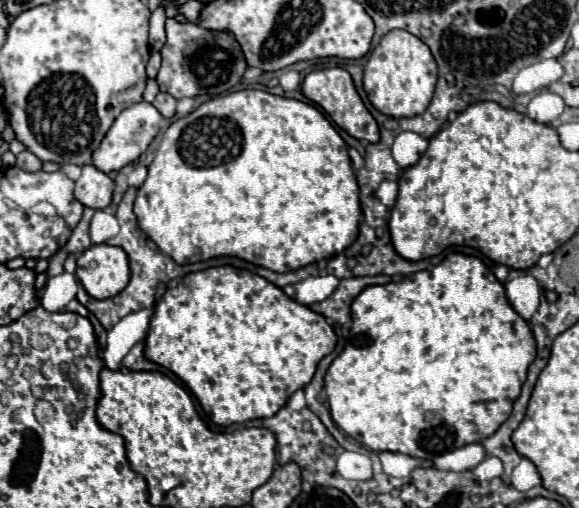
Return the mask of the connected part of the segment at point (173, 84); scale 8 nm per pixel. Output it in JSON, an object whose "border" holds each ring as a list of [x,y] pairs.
{"border":[[[166,19],[166,43],[160,49],[162,67],[156,75],[160,91],[176,99],[196,95],[220,95],[240,83],[246,71],[244,53],[230,31],[212,31],[196,23],[180,23]]]}

